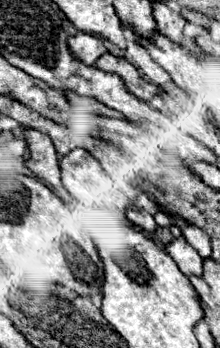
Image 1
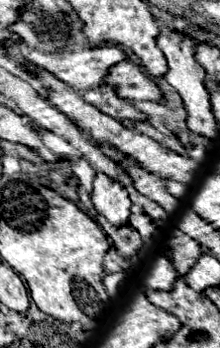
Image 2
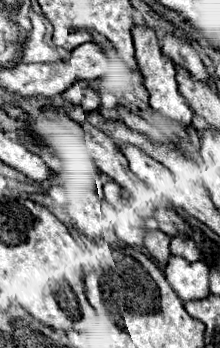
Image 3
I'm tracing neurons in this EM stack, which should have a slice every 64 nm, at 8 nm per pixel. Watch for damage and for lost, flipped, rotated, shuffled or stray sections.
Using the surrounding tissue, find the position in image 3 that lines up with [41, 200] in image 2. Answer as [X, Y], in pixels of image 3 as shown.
[25, 208]

